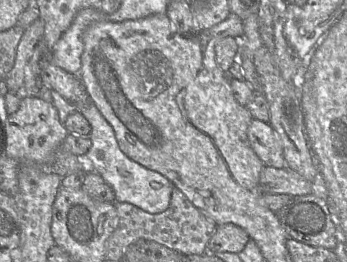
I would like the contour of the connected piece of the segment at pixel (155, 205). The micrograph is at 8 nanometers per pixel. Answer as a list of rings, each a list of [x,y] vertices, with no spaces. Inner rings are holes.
[[[91,99],[85,105],[74,106],[91,126],[89,139],[92,146],[82,158],[88,167],[111,186],[115,194],[115,202],[130,203],[152,214],[165,211],[169,207],[174,185],[162,174],[140,165],[121,151],[112,126]]]

